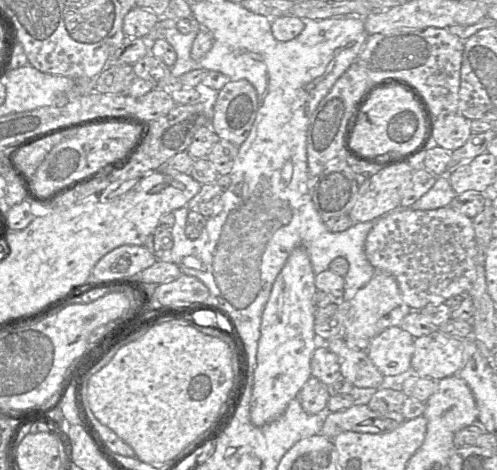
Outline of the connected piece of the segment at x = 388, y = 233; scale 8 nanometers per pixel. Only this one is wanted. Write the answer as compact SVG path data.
M398 206L375 221L367 235L364 250L376 271L391 274L396 279L402 299L411 311L444 303L454 295L468 295L475 280L478 250L472 219L449 206L434 210L412 210Z

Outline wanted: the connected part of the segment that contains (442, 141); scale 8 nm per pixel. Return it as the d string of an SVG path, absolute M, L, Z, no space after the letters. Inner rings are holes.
M459 113L435 118L432 125L431 142L449 152L462 147L471 136L470 121Z

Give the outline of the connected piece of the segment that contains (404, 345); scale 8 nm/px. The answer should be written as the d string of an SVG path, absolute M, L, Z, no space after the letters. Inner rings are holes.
M392 326L375 336L365 350L383 376L412 372L414 337L399 326Z

